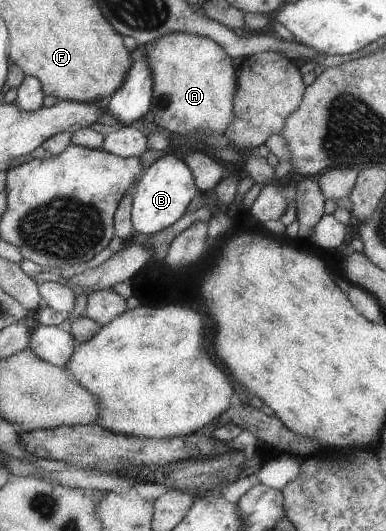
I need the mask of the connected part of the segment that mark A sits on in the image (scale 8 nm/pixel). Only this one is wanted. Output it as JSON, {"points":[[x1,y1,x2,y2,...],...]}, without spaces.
{"points":[[171,32,152,43,138,45,138,48,143,48,153,76,152,111,155,113,157,126,181,136,193,136,203,132,225,134,236,115,233,99,236,94,238,70,233,66,233,59,219,44,204,36]]}

